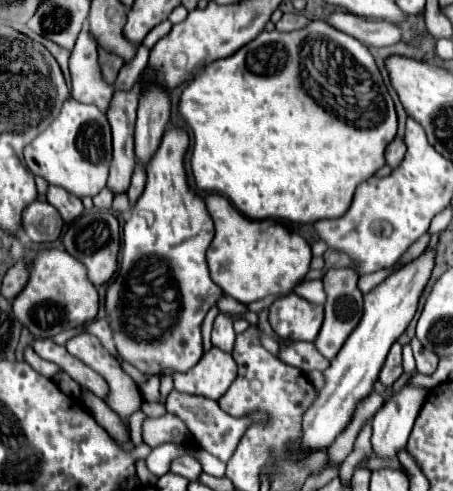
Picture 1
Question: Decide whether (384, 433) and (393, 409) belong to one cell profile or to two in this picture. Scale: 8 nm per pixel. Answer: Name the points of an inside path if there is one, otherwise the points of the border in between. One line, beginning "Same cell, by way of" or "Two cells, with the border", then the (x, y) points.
Same cell, by way of (382, 428)

